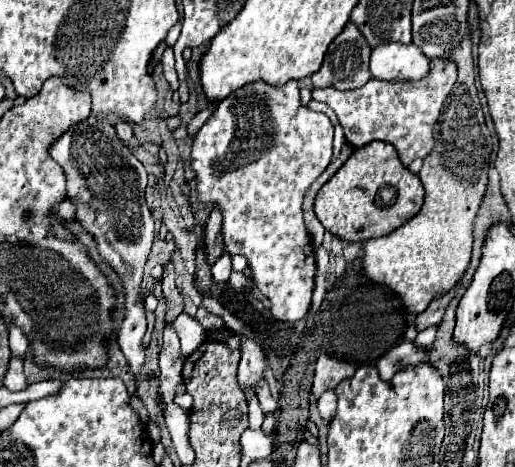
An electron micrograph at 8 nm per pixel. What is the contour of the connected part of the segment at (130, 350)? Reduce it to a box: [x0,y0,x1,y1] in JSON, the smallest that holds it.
[50,114,154,378]

